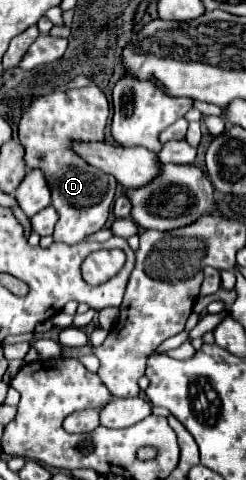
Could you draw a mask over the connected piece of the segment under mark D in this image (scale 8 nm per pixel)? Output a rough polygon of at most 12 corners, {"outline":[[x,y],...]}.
{"outline":[[99,87],[45,93],[19,121],[59,213],[53,239],[104,227],[113,175],[71,145],[105,139]]}

